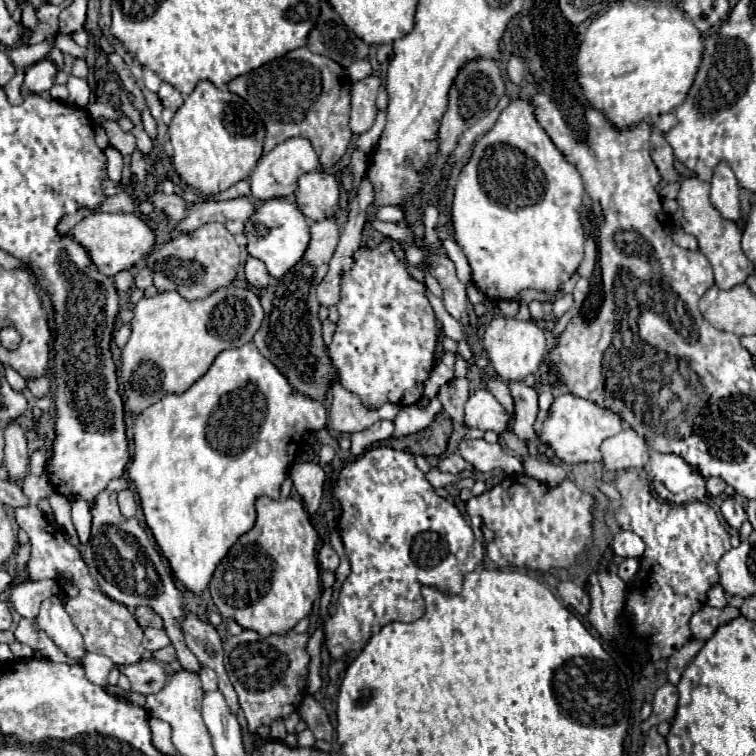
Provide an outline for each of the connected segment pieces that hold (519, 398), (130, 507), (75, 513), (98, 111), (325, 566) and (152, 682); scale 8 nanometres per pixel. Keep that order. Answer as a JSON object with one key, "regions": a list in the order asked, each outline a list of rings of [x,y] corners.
{"regions":[[[[510,382],[508,390],[514,398],[514,422],[512,430],[518,438],[530,442],[534,440],[534,420],[538,414],[538,394],[534,388],[526,386],[524,382]]],[[[122,490],[122,492],[118,494],[118,506],[120,506],[120,510],[122,510],[124,516],[132,518],[132,516],[136,514],[136,500],[134,500],[134,494],[132,494],[130,490]]],[[[72,496],[68,500],[70,500],[70,506],[72,506],[72,522],[74,522],[76,534],[78,534],[80,542],[86,544],[88,538],[90,538],[90,526],[92,526],[92,514],[88,512],[90,506],[80,496]]],[[[100,102],[89,103],[85,109],[88,110],[88,114],[92,118],[112,118],[112,120],[118,120],[122,116],[114,106]]],[[[324,544],[320,550],[318,550],[318,564],[322,570],[330,570],[330,572],[336,572],[338,564],[340,564],[340,558],[338,554],[332,550],[330,544]]],[[[140,660],[136,664],[124,664],[124,666],[118,666],[118,670],[130,680],[130,686],[134,692],[140,692],[146,696],[152,692],[158,692],[166,684],[164,668],[156,660]]]]}

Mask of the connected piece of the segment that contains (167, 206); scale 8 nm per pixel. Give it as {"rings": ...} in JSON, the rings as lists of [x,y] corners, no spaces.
{"rings":[[[154,194],[152,202],[154,202],[160,210],[164,210],[170,218],[174,218],[174,220],[182,220],[182,218],[188,214],[186,202],[184,202],[180,196],[176,196],[176,194],[172,194],[172,196]]]}

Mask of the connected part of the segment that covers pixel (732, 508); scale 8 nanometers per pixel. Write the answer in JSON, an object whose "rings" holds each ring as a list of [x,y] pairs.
{"rings":[[[724,498],[722,506],[720,506],[720,512],[722,512],[724,520],[726,520],[732,528],[736,528],[736,530],[740,530],[742,522],[746,520],[744,504],[742,504],[738,498]]]}

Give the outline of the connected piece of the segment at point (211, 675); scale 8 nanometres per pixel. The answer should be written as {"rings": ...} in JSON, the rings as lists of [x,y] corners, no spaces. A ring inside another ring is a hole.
{"rings":[[[202,668],[202,670],[200,670],[200,680],[202,680],[202,688],[204,688],[204,690],[216,690],[216,688],[218,688],[216,672],[210,670],[210,668]]]}

